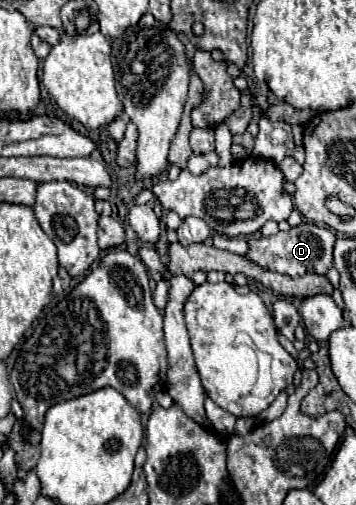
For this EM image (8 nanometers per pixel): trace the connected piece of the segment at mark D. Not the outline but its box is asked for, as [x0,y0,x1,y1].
[247,222,335,276]

